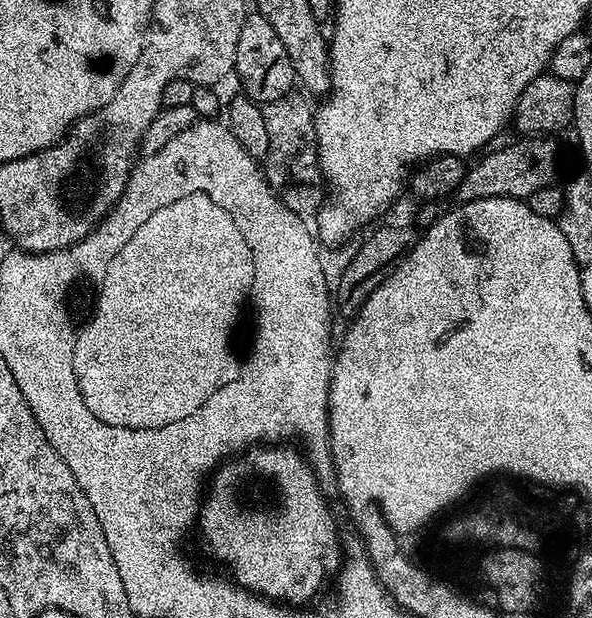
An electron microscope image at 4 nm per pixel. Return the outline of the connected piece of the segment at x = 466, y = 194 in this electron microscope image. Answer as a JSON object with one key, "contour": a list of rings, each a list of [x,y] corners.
{"contour":[[[521,137],[518,143],[509,143],[506,147],[501,147],[498,151],[493,151],[490,155],[482,154],[477,164],[470,166],[466,170],[463,181],[459,189],[455,192],[456,198],[463,203],[470,203],[476,199],[486,199],[487,197],[503,197],[504,199],[528,200],[528,195],[533,195],[536,191],[541,191],[557,175],[557,143],[553,137]]]}

